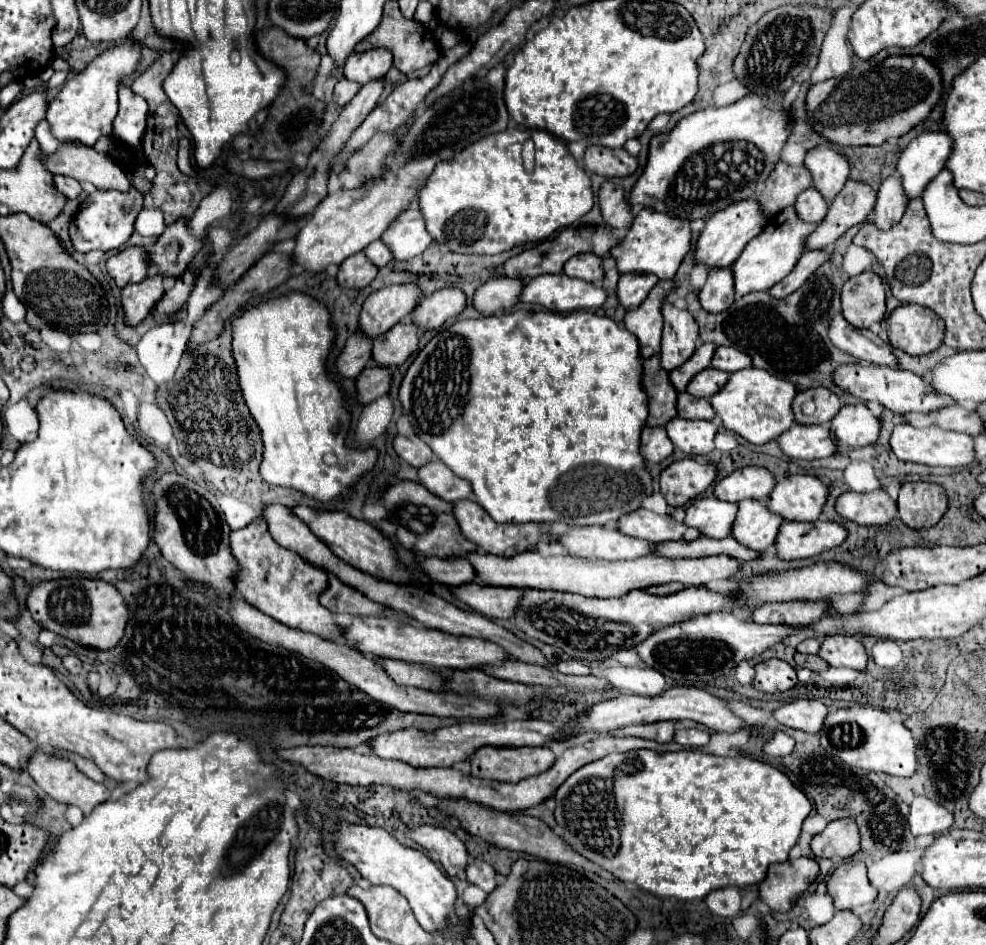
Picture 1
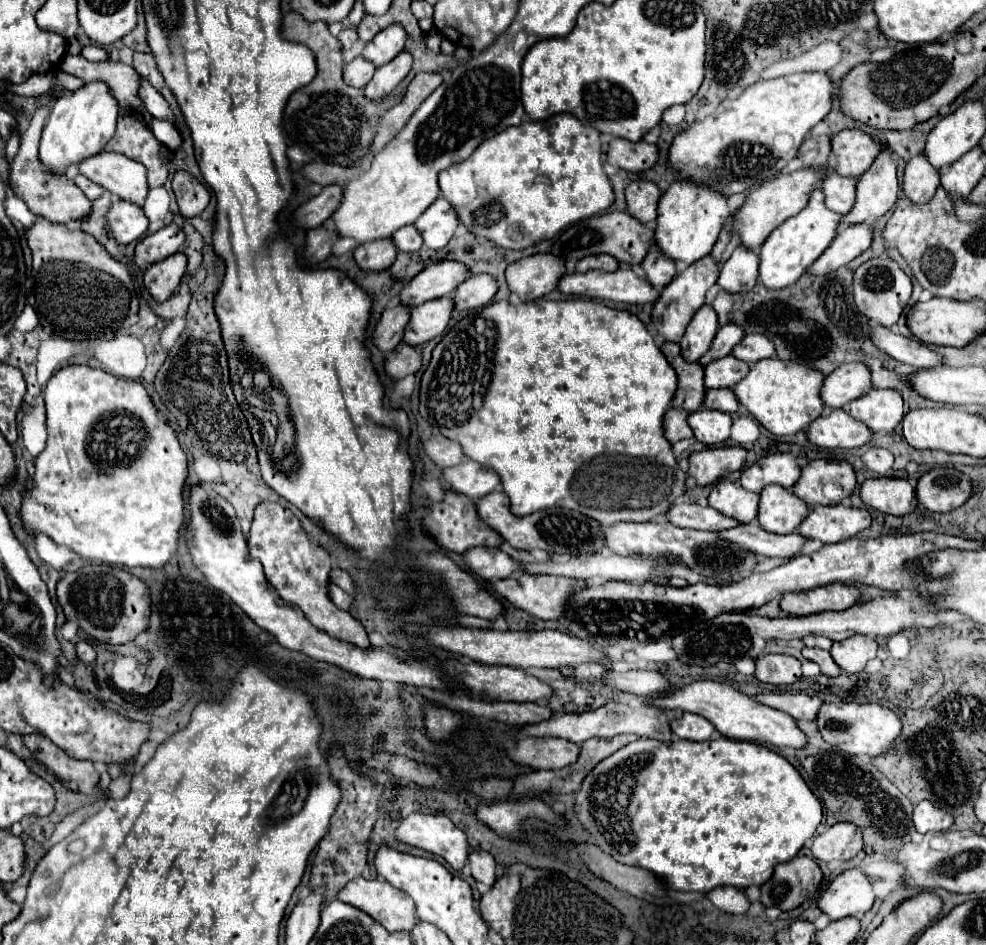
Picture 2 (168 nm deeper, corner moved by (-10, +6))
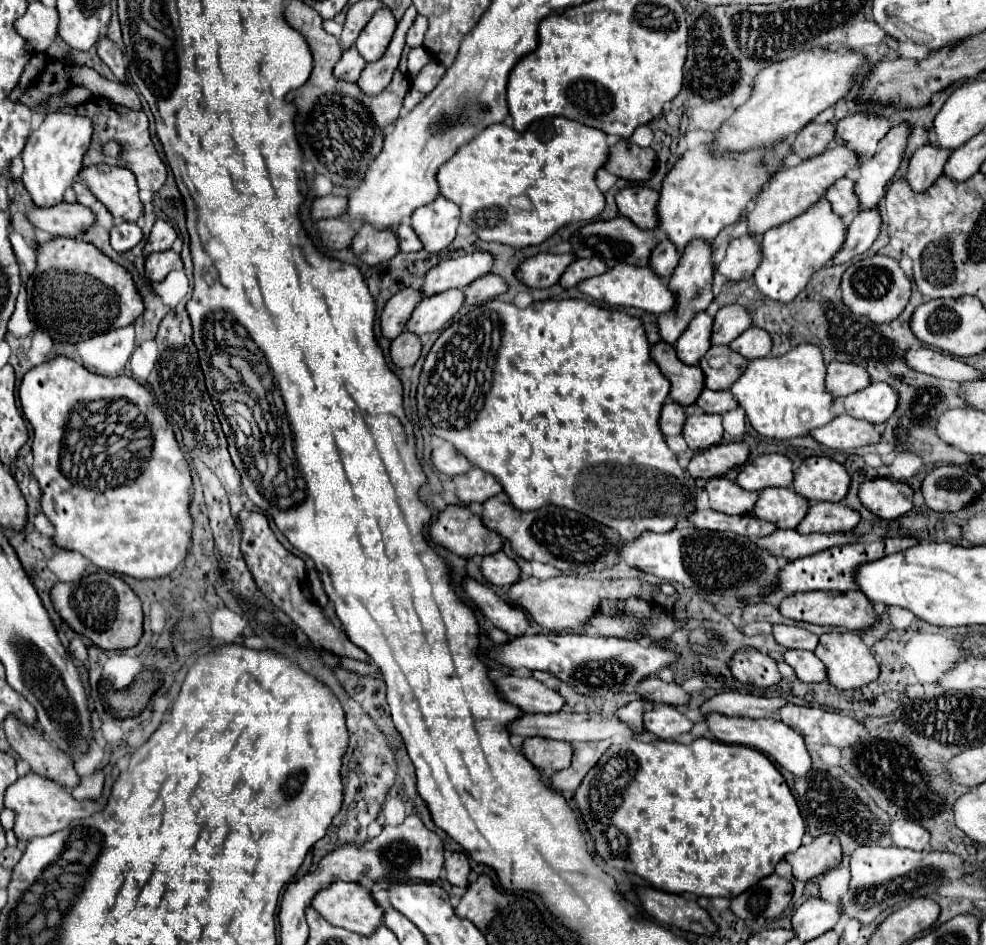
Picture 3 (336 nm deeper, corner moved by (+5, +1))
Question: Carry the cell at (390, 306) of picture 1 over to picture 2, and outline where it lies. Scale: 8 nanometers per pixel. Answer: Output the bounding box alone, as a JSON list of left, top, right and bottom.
[399,260,471,306]

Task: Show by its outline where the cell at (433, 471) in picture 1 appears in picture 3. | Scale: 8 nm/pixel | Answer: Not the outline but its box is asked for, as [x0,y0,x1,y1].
[452,467,502,503]

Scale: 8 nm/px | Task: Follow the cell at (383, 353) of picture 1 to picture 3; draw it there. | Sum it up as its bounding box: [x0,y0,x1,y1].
[406,289,464,337]

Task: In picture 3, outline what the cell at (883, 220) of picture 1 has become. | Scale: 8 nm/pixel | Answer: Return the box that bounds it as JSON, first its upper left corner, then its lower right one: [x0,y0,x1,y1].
[906,145,950,193]

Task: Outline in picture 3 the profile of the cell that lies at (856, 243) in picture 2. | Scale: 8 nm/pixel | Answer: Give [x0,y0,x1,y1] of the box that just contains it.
[830,209,880,267]

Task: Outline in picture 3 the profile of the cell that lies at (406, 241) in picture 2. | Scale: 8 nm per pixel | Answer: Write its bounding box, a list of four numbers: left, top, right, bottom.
[396,223,422,251]

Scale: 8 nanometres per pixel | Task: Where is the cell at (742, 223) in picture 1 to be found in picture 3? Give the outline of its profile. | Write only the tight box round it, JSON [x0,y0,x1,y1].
[746,145,858,239]

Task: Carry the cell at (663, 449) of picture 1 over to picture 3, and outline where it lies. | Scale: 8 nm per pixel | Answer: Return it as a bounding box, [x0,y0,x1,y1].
[660,401,686,437]

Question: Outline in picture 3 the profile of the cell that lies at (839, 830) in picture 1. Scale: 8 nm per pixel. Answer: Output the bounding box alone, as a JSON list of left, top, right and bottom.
[786,833,842,881]

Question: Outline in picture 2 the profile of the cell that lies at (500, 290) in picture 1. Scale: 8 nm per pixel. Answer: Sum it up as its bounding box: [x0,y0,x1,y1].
[505,254,565,302]

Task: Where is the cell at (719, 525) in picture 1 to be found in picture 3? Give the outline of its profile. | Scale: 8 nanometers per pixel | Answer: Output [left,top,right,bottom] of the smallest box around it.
[706,477,758,515]

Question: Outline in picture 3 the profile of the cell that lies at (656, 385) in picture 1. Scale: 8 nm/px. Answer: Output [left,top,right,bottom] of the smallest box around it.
[650,341,704,407]

